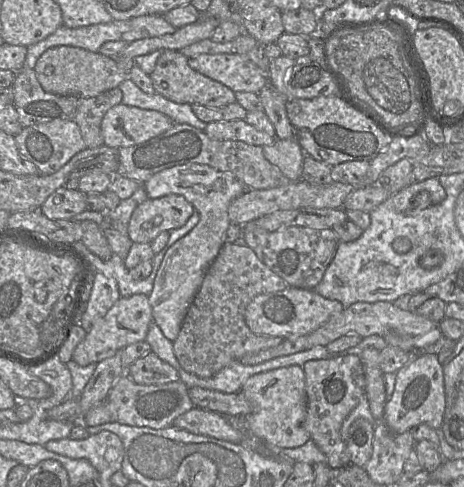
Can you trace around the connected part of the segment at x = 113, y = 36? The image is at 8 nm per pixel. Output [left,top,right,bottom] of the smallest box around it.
[23,19,130,69]

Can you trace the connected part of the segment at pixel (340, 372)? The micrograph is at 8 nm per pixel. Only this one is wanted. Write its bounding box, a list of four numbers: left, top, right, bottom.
[304,354,365,468]

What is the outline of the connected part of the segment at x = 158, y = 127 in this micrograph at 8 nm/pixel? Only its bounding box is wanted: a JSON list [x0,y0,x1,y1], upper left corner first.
[101,103,173,149]

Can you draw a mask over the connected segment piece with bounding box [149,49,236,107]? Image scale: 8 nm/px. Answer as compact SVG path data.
M170 49L161 51L149 76L155 92L176 103L221 107L236 102L235 93L230 88L193 70L188 65L188 58L180 51Z

